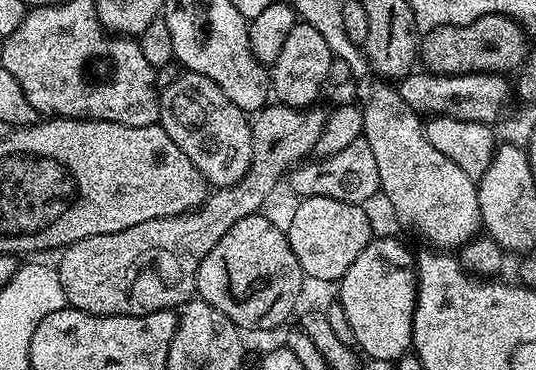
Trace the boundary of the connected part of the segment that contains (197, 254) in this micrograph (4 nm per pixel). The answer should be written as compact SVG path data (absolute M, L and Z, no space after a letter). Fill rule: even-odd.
M280 101L266 105L252 116L253 160L248 173L235 185L214 190L197 210L185 215L143 221L139 225L131 225L131 229L87 237L64 248L60 252L61 264L57 263L55 268L62 281L68 306L92 315L146 315L177 309L186 304L197 295L197 274L203 257L207 257L207 253L211 253L211 249L219 245L219 237L223 237L223 233L227 233L227 229L231 229L235 221L243 221L243 217L256 215L264 208L261 206L272 197L277 182L286 178L290 168L313 155L315 141L319 141L319 137L325 132L326 118L326 108L321 108L321 105L288 107Z

